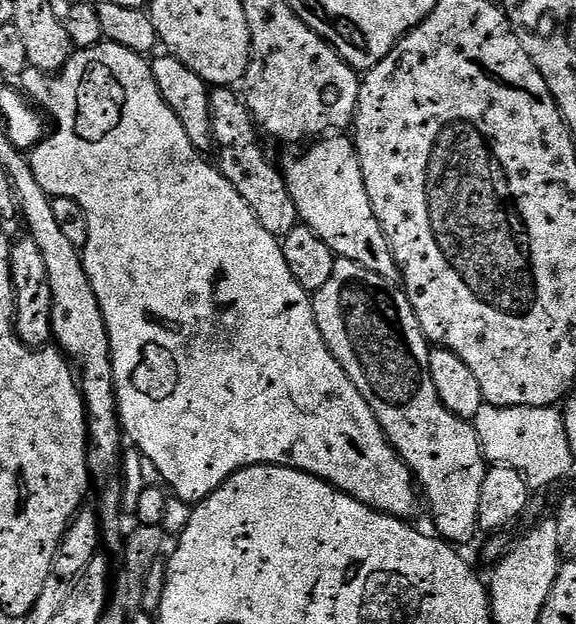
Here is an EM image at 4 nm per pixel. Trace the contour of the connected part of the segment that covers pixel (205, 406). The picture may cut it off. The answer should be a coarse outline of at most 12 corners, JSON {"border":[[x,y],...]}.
{"border":[[102,41],[28,67],[128,442],[176,498],[419,488],[282,240]]}

